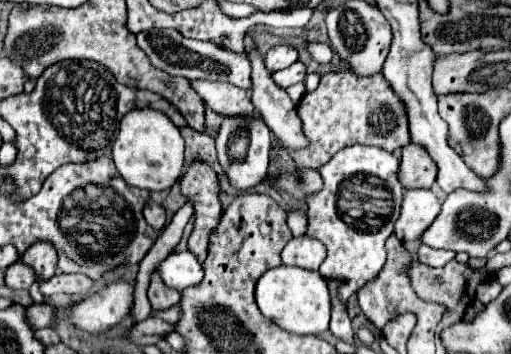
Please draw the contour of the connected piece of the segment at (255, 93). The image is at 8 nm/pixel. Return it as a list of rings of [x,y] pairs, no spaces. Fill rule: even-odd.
[[[250,33],[244,35],[244,49],[252,63],[252,103],[256,111],[264,117],[264,123],[272,129],[272,133],[282,141],[286,149],[300,149],[300,145],[304,145],[304,135],[300,133],[300,119],[296,117],[296,105],[290,101],[288,93],[272,81],[272,73],[266,69],[264,57],[258,53],[254,37]]]

